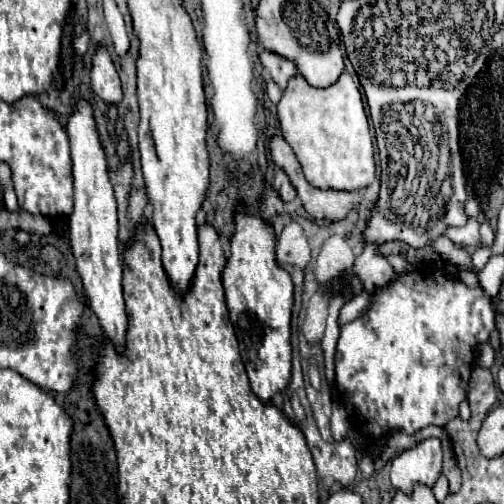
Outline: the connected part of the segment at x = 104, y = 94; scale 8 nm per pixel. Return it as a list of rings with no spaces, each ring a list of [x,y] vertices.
[[[100,45],[92,57],[92,67],[90,67],[90,87],[92,91],[104,99],[108,105],[120,103],[122,101],[122,87],[120,87],[120,77],[116,71],[116,65],[112,61],[112,55],[104,45]]]

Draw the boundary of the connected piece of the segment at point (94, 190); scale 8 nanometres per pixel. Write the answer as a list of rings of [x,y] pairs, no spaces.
[[[78,101],[68,121],[68,139],[72,155],[74,175],[74,213],[70,215],[70,245],[76,259],[78,273],[82,277],[90,307],[100,319],[104,335],[118,347],[124,349],[124,335],[128,317],[122,299],[122,261],[118,245],[118,215],[114,189],[108,177],[104,149],[92,119],[92,107],[86,101]]]

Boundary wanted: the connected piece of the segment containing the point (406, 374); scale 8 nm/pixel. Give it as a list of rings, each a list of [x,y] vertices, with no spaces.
[[[414,269],[378,289],[366,315],[340,325],[334,355],[336,387],[346,393],[346,407],[358,415],[362,431],[372,437],[382,437],[396,429],[416,433],[426,425],[446,425],[458,417],[458,403],[468,395],[474,345],[484,343],[492,331],[494,305],[484,289],[468,289],[462,281],[448,279],[438,269]]]

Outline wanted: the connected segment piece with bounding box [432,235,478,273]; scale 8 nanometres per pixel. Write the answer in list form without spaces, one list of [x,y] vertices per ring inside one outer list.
[[[444,235],[438,237],[436,241],[432,241],[432,247],[434,247],[444,259],[452,261],[460,271],[472,271],[472,273],[478,273],[478,269],[476,269],[474,263],[472,263],[470,253],[468,253],[466,249],[454,245],[448,237],[444,237]]]

